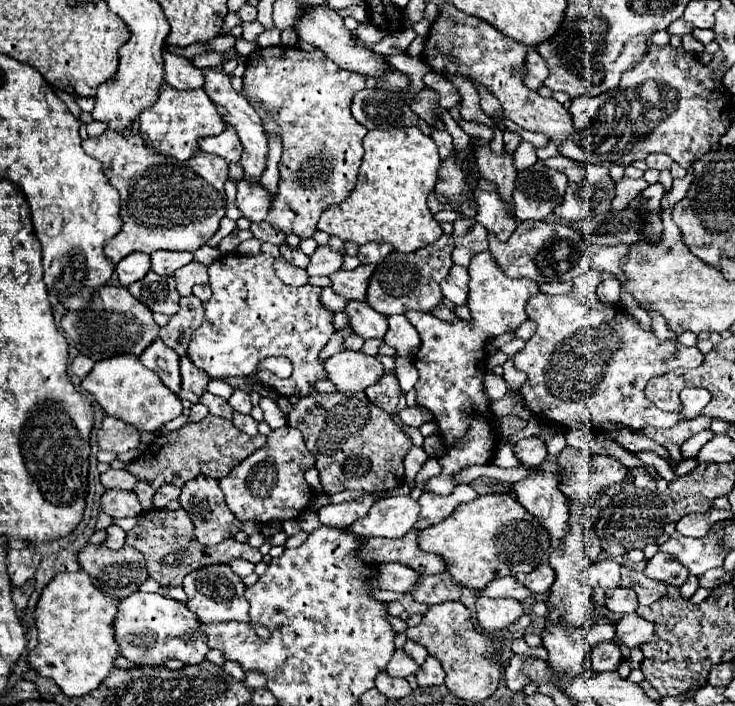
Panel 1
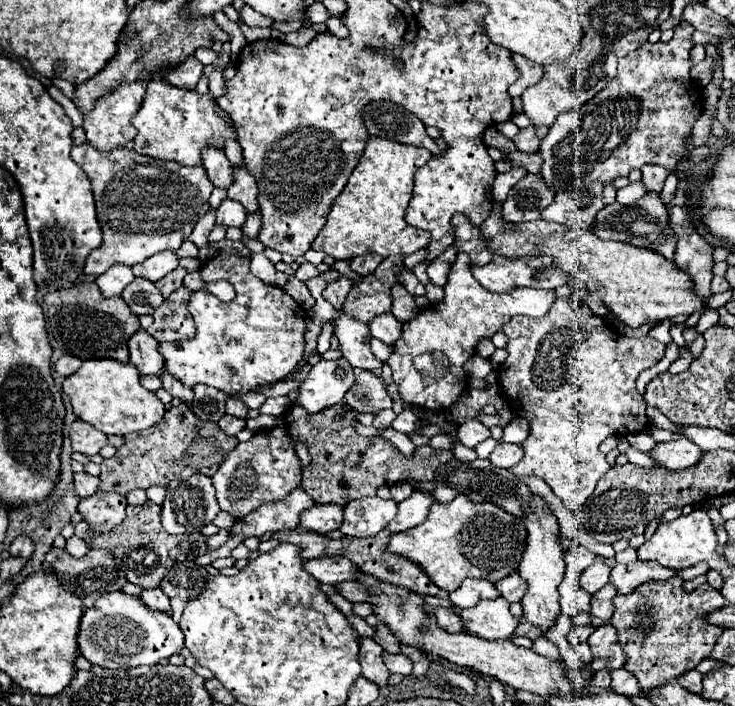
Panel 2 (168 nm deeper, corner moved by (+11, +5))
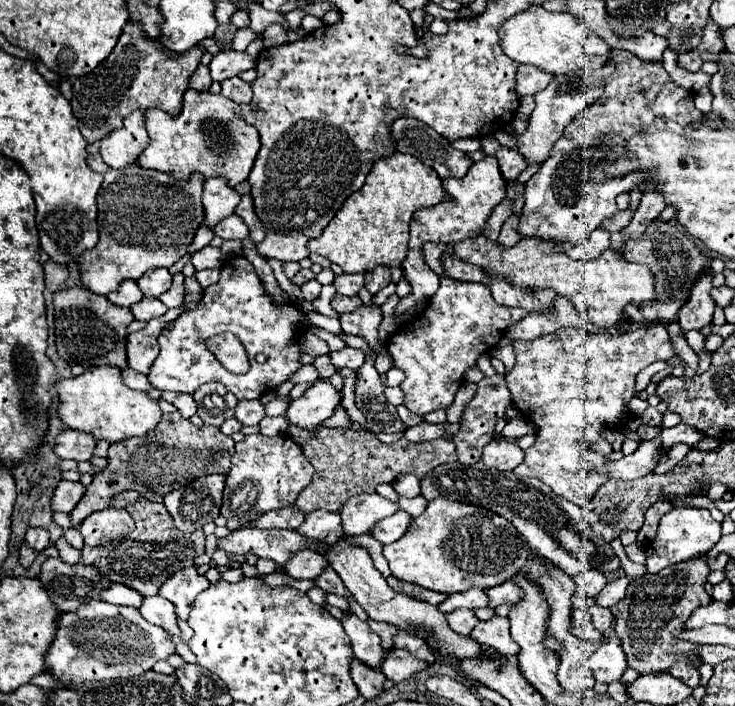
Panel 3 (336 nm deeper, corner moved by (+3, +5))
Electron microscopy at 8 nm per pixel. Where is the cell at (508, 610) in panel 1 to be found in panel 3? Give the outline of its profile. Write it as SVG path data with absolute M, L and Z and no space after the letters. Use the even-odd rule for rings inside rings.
M492 617L490 621L480 621L476 629L470 635L474 641L478 641L484 647L494 649L498 655L516 655L518 645L510 637L510 621L506 617Z

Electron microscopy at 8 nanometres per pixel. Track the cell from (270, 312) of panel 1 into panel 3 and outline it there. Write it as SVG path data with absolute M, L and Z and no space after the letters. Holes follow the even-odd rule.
M232 257L222 267L220 281L208 289L194 311L182 313L172 321L164 333L160 333L160 353L152 363L148 381L154 389L174 393L194 393L200 385L210 381L224 383L236 399L260 399L260 395L274 391L284 383L296 369L300 369L300 345L298 345L298 323L300 311L294 305L276 305L266 293L258 279L252 263L244 257ZM218 333L234 333L246 347L250 359L250 371L246 375L234 375L224 369L206 347L206 339ZM264 353L268 361L260 365L256 355Z

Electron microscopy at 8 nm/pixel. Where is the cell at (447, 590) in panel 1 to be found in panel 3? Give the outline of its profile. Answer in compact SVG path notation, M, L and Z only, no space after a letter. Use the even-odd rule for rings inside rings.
M326 567L326 571L320 573L320 577L314 579L314 583L316 583L320 589L324 589L326 593L336 593L336 595L342 595L342 597L348 595L348 589L344 589L340 577L338 577L330 567Z

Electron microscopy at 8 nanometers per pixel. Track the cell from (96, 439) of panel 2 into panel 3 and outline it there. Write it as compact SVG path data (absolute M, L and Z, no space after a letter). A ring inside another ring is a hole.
M64 429L56 437L54 453L58 459L72 459L72 461L88 461L92 457L92 451L96 447L96 441L90 437L90 433Z

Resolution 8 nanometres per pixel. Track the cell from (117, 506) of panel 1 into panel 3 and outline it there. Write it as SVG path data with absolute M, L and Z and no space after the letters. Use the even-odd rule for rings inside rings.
M114 507L92 513L80 525L84 545L90 547L106 545L114 539L126 537L132 529L134 529L134 521L130 513L126 509L114 509Z

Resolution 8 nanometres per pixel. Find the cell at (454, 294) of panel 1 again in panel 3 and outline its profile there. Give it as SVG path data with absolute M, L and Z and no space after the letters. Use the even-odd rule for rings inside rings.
M428 241L428 243L424 243L422 253L424 253L426 265L428 265L434 273L442 273L442 263L440 263L440 257L442 257L442 245L440 245L440 243Z

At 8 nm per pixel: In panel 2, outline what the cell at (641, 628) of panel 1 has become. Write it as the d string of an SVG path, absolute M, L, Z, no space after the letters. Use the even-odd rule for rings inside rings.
M600 625L596 631L588 637L594 661L592 669L616 669L622 667L626 661L626 651L618 641L618 633L612 625Z

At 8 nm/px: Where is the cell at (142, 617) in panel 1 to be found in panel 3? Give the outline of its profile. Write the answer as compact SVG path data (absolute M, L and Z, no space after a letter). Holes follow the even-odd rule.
M86 601L76 611L60 613L58 617L58 633L46 653L46 673L50 673L54 679L58 679L64 689L74 689L80 683L86 681L102 681L102 679L128 679L138 677L138 673L144 673L154 667L156 661L168 659L174 653L174 643L164 633L164 629L148 623L138 609L132 607L116 607L106 601Z

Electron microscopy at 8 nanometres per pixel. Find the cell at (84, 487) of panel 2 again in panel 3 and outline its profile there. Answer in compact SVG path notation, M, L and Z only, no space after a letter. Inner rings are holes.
M60 481L58 487L54 489L52 493L52 499L50 499L50 507L52 511L64 511L64 513L70 513L76 503L80 501L80 497L84 495L84 485L80 483L72 483L72 481Z

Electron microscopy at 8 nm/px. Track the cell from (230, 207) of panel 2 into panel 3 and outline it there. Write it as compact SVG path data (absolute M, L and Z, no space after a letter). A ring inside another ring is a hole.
M232 215L232 217L226 217L224 221L220 221L220 225L214 227L214 235L222 237L224 241L228 239L246 239L248 237L248 227L244 225L244 221L240 221L240 217Z

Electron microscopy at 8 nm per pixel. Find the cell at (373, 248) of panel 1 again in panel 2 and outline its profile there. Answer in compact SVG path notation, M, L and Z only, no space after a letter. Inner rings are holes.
M366 253L364 257L354 257L350 261L350 267L358 275L368 275L368 273L372 273L380 265L380 261L382 261L382 257L378 253Z

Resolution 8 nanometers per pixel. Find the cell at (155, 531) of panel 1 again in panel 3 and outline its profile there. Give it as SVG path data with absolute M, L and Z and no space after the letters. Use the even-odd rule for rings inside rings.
M138 499L136 503L128 505L128 513L136 521L136 529L128 537L122 537L120 541L112 541L108 545L100 545L100 547L88 547L88 545L84 545L82 551L80 551L82 553L80 563L82 565L94 565L102 577L108 577L112 583L124 583L124 585L136 589L138 593L142 593L144 597L156 595L158 589L160 589L160 585L172 573L176 573L176 571L192 565L192 559L196 555L204 553L204 531L196 529L192 533L180 533L176 529L176 525L172 525L172 519L170 519L168 511L164 509L164 505L162 503L152 503L148 499Z

